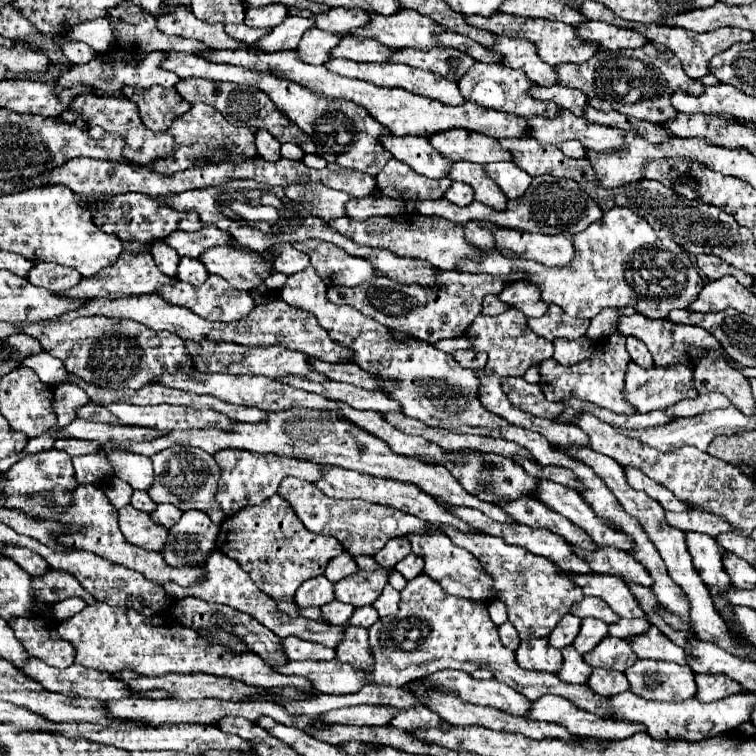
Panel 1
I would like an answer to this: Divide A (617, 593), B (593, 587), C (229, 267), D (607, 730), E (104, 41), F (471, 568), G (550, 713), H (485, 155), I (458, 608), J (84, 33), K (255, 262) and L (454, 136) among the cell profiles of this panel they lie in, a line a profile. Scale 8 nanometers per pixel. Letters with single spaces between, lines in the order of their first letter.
A B
C K
D G
E J
F
H L
I

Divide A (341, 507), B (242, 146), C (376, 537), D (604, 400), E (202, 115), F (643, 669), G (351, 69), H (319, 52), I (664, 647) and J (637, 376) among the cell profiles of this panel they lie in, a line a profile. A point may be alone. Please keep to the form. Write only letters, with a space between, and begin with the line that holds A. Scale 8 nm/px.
A C
B E
D
F
G
H
I
J

